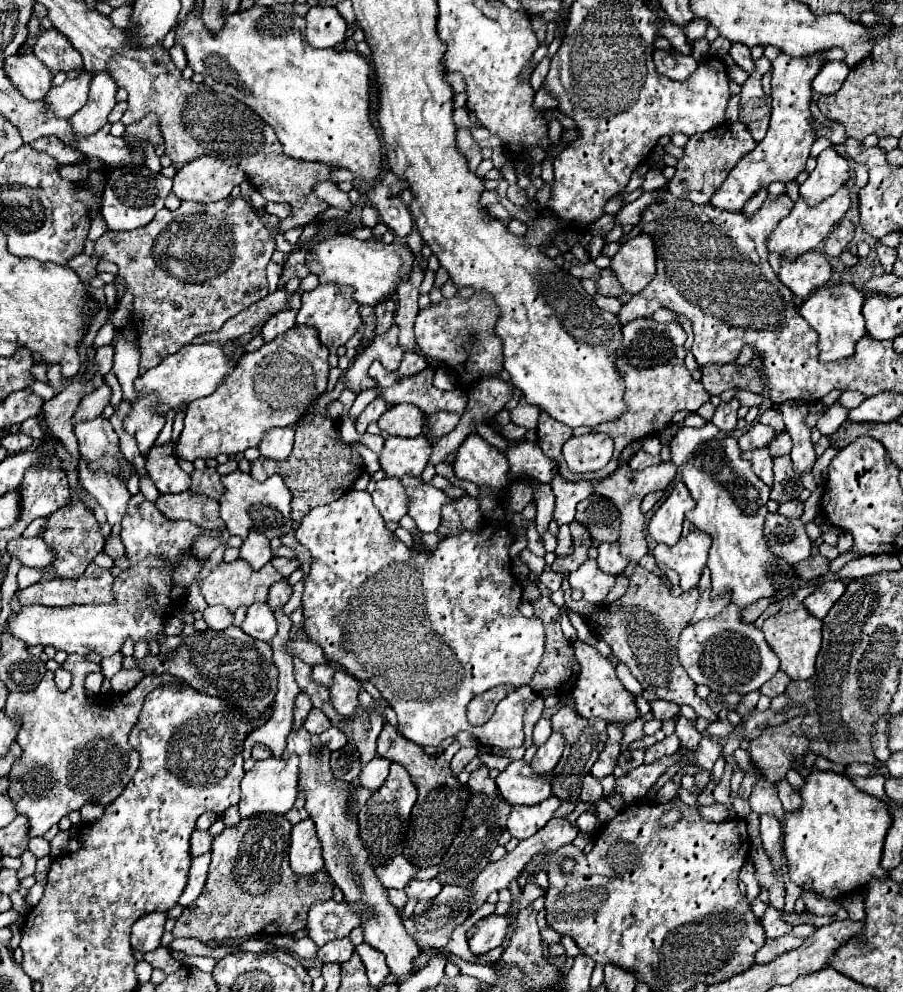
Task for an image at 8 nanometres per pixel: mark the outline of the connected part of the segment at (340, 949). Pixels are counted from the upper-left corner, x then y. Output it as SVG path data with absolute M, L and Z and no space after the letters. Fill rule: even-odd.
M348 937L334 939L321 947L316 953L316 959L320 963L344 963L352 957L354 945L350 943Z

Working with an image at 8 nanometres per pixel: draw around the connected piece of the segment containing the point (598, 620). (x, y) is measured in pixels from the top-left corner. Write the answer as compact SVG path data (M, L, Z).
M636 565L630 577L630 587L626 595L618 601L610 605L592 605L584 599L568 599L566 607L578 613L586 621L586 625L590 625L612 647L614 655L630 667L632 675L642 683L646 691L654 691L660 699L674 701L676 705L690 705L698 717L716 721L716 715L712 713L708 703L696 695L696 683L692 683L676 655L678 637L682 629L690 623L696 611L698 597L698 587L672 597L658 575L646 571L642 565Z

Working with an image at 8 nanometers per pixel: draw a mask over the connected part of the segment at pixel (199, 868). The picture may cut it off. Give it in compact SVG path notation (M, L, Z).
M204 853L196 859L192 859L192 867L190 867L190 879L188 879L188 885L180 897L180 907L188 907L200 893L202 893L202 887L206 883L206 877L208 877L208 865L210 865L210 853Z

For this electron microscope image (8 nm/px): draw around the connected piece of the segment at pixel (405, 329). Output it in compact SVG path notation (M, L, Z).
M414 261L414 271L410 275L408 283L402 283L396 291L398 295L398 307L396 307L396 317L394 323L400 329L400 347L404 351L416 351L422 355L422 351L416 345L414 337L414 321L418 315L418 287L424 279L424 273L418 267L418 261Z

